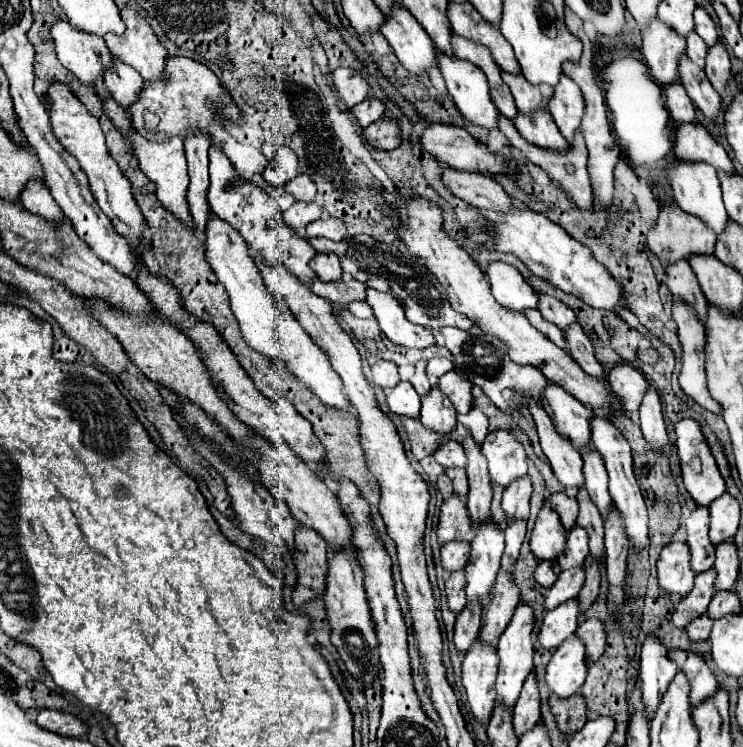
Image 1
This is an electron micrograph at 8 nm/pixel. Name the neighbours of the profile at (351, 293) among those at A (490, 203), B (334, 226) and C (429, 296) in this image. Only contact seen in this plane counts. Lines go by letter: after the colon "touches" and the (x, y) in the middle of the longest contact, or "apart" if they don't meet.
A: apart
B: apart
C: touches (360, 283)

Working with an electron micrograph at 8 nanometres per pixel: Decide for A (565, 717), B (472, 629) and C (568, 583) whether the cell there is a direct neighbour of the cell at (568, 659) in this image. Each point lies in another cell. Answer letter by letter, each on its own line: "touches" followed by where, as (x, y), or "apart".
A: touches (564, 698)
B: apart
C: apart

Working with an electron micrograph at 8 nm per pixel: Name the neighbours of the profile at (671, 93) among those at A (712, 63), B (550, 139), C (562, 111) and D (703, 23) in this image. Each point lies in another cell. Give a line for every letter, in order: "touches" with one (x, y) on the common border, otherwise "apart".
A: apart
B: apart
C: apart
D: apart

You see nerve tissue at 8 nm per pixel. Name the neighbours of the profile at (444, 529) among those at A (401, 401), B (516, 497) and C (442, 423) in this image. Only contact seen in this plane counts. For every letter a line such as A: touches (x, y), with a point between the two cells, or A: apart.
A: apart
B: apart
C: apart

